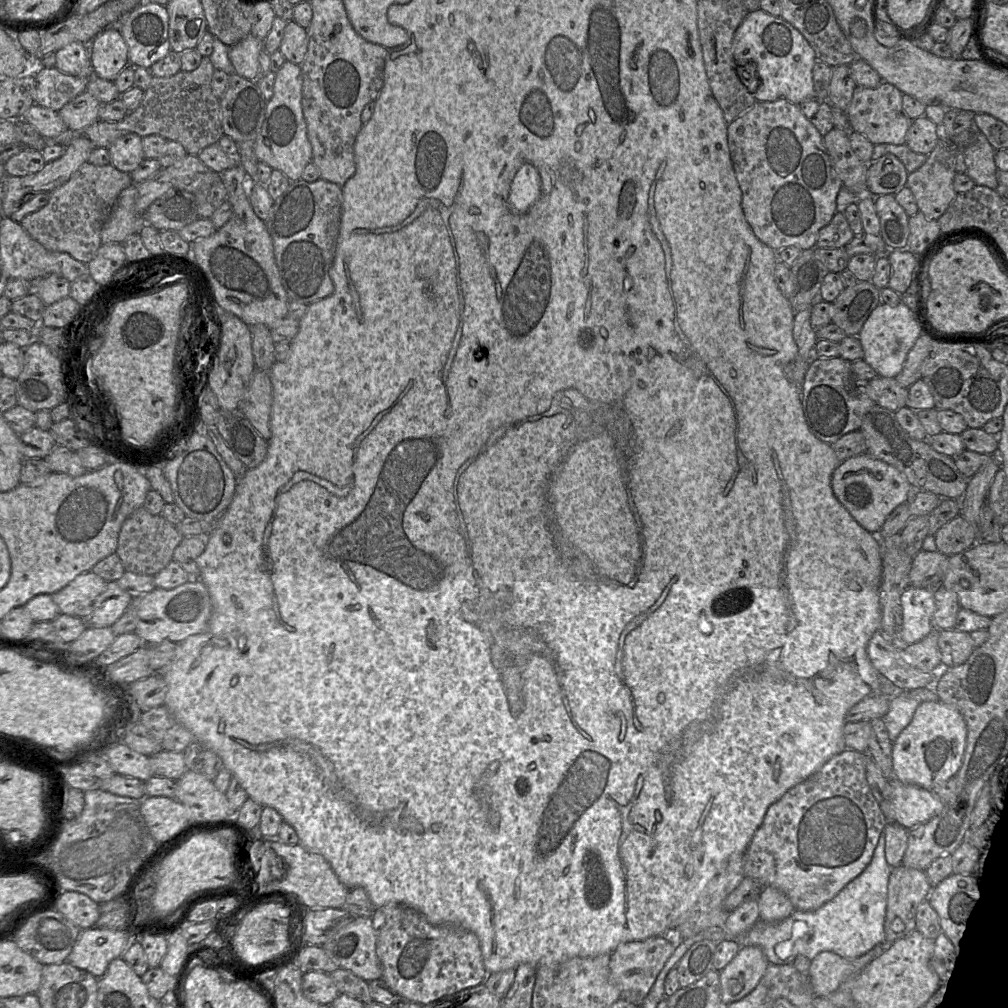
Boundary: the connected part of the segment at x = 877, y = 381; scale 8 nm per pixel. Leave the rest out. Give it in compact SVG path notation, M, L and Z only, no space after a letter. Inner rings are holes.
M877 377L870 380L868 394L877 405L894 412L907 406L908 388L901 386L895 378Z

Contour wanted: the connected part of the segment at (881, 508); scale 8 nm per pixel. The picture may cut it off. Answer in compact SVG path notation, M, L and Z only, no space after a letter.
M867 453L851 457L835 469L831 486L838 501L868 532L878 536L887 517L913 496L913 486L892 465L873 458Z

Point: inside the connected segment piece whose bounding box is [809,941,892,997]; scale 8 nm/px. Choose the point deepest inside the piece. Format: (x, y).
(828, 970)

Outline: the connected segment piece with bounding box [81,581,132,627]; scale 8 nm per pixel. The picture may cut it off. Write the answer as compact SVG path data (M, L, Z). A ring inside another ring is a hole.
M116 581L107 582L105 590L95 599L85 618L86 627L110 627L118 620L124 611L130 607L132 597L123 591Z

